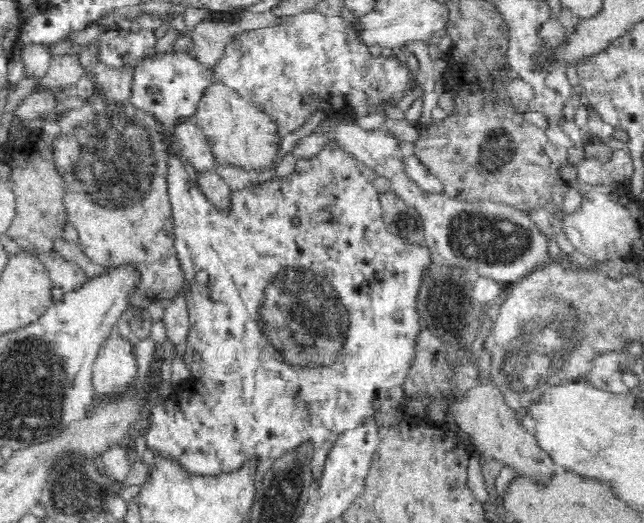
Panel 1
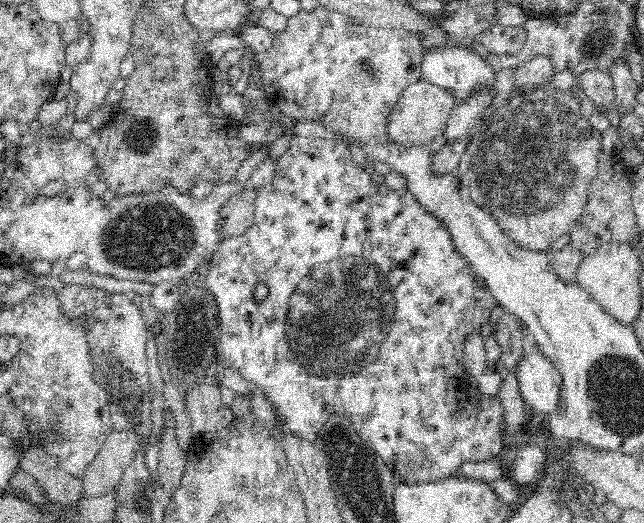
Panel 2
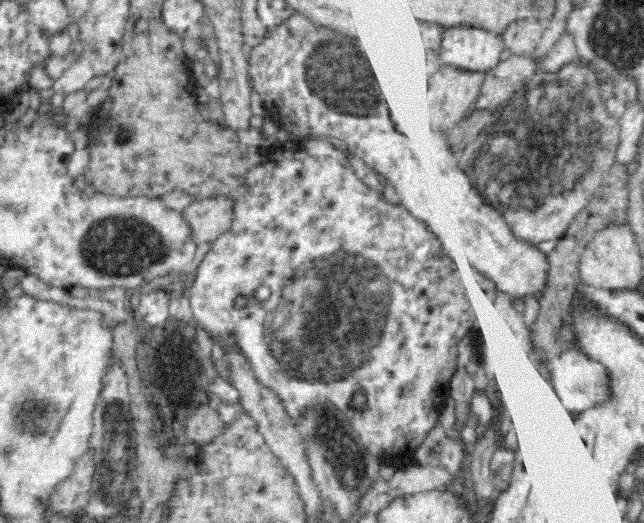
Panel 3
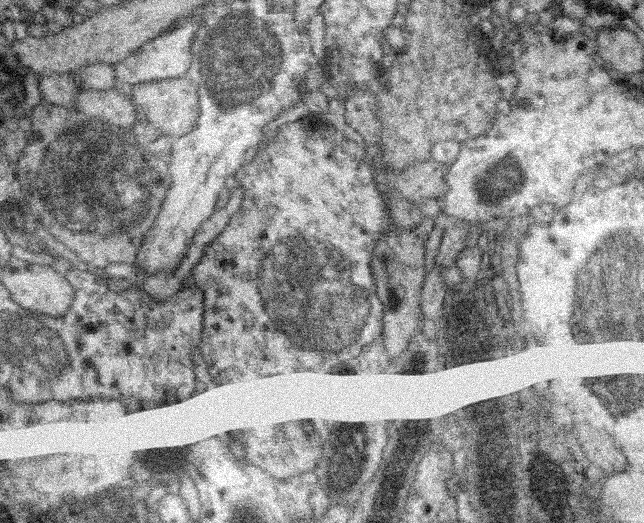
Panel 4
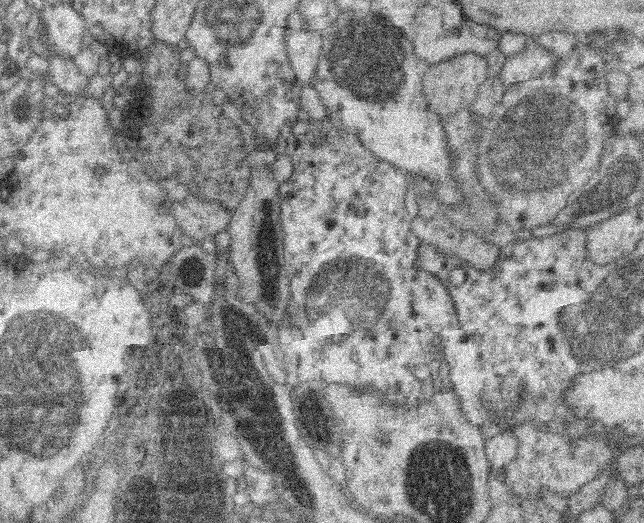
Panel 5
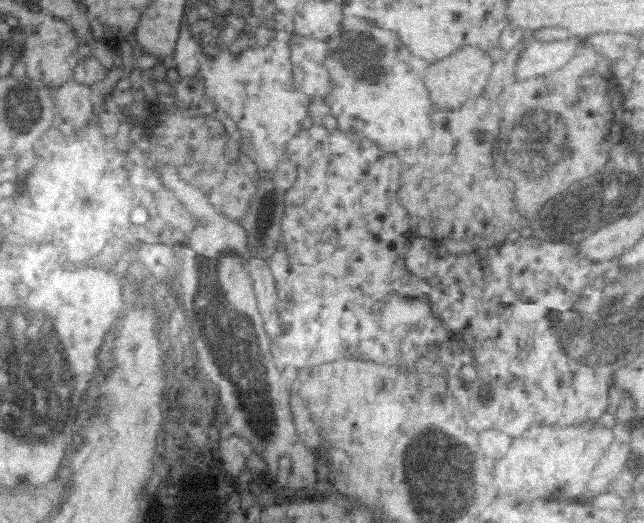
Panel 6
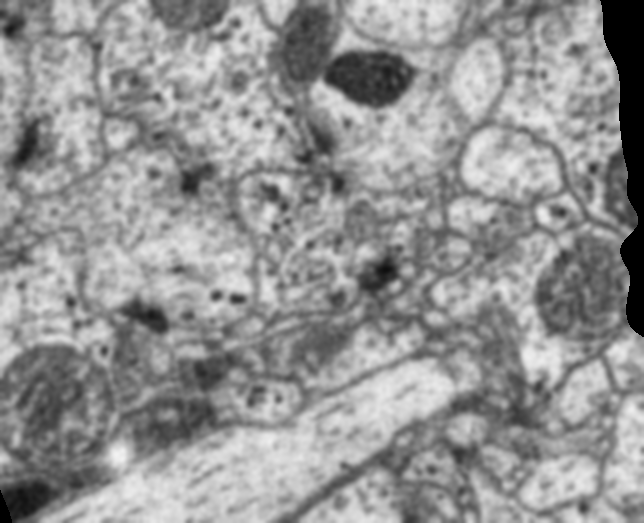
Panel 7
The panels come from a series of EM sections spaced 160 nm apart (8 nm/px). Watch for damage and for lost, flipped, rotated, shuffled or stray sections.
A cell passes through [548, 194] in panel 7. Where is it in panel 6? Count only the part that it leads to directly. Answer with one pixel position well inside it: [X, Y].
[378, 91]

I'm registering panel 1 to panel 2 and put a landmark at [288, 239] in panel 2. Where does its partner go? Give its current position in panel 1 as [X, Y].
[355, 239]

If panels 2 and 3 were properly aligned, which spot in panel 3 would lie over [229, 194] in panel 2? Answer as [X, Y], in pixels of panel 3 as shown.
[216, 199]

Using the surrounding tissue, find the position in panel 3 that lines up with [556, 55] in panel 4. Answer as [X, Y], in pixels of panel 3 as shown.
[31, 139]

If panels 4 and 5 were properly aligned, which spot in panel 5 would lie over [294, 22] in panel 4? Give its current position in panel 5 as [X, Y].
[309, 40]

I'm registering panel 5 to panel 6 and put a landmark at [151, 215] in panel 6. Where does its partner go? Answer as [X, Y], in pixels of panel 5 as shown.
[152, 212]

